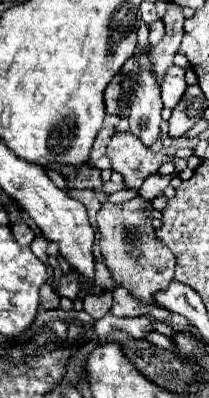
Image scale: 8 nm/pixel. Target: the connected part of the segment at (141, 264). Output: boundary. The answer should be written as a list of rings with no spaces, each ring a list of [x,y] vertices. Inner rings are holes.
[[[141,196],[123,204],[105,202],[97,214],[97,226],[101,232],[99,242],[105,264],[109,266],[113,278],[123,288],[127,288],[141,304],[151,304],[153,294],[157,290],[163,290],[173,280],[175,272],[175,258],[155,238],[151,220],[153,220],[153,206]]]

